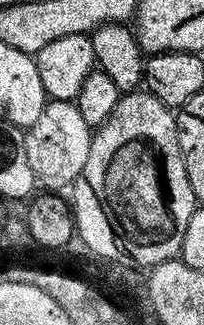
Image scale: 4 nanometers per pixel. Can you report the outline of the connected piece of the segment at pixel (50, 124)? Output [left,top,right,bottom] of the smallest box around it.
[25,100,92,184]

